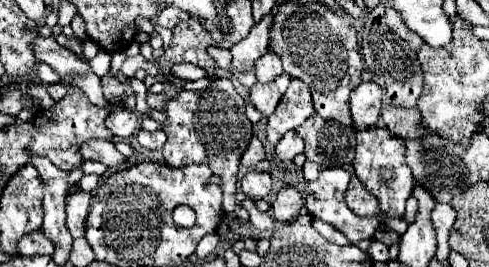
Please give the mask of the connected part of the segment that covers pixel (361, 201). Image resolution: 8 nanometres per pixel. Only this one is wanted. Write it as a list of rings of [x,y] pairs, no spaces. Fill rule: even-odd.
[[[351,174],[345,200],[347,200],[347,206],[359,216],[379,216],[381,214],[377,212],[377,198],[369,190],[365,190],[365,186],[361,184],[361,180],[355,178],[355,174]]]

